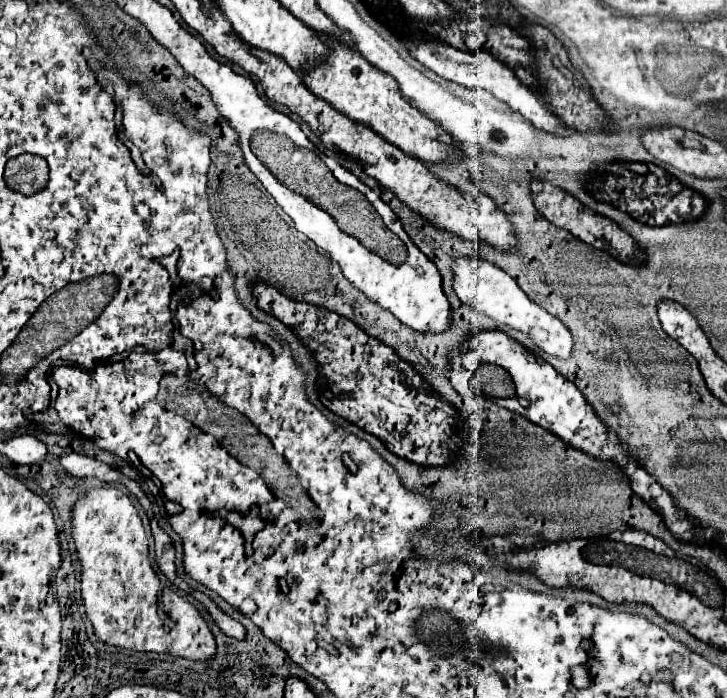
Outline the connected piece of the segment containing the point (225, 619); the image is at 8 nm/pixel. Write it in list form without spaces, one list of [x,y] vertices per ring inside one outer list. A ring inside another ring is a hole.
[[[191,590],[191,596],[193,596],[195,600],[199,600],[199,602],[207,608],[207,612],[209,612],[211,618],[213,618],[213,622],[219,626],[219,630],[221,630],[223,634],[227,634],[227,636],[231,636],[231,638],[235,638],[235,640],[243,640],[243,638],[245,638],[245,628],[243,628],[237,620],[233,620],[233,618],[229,618],[225,612],[221,612],[221,610],[217,608],[217,604],[215,604],[209,596],[205,596],[203,592],[197,592],[197,590]]]

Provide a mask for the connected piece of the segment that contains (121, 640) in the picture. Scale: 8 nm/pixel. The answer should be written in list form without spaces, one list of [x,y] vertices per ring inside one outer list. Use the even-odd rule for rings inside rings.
[[[111,486],[95,488],[73,504],[71,520],[71,536],[81,562],[81,598],[95,636],[117,648],[171,654],[209,664],[217,654],[215,638],[193,604],[161,586],[149,564],[147,536],[129,496]],[[157,594],[161,594],[167,618],[157,614]]]

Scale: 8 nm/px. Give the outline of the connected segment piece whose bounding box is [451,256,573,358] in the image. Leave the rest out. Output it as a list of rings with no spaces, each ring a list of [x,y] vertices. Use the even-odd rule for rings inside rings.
[[[455,256],[451,270],[453,270],[453,292],[459,296],[459,300],[463,304],[469,304],[469,306],[485,312],[501,326],[505,324],[505,326],[511,326],[511,328],[527,334],[547,354],[553,354],[557,358],[571,356],[573,338],[571,338],[569,330],[547,310],[543,310],[541,306],[531,302],[527,298],[527,294],[517,286],[517,282],[509,274],[505,274],[501,268],[497,268],[495,264],[491,264],[489,260],[485,260],[481,256],[477,256],[477,258]]]

